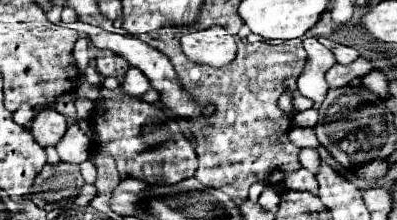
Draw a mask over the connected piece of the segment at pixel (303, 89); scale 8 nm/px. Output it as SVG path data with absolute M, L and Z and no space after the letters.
M304 37L304 49L308 53L308 59L300 75L302 79L298 81L298 91L320 105L328 93L328 83L324 75L332 67L332 51L326 49L316 37Z

